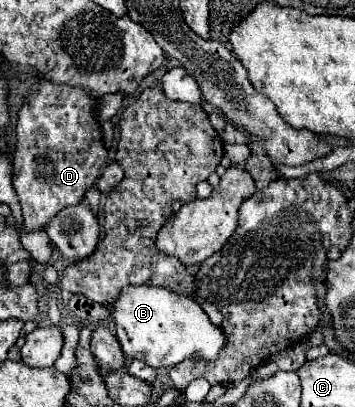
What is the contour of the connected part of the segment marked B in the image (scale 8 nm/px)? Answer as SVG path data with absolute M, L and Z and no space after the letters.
M126 287L120 293L120 299L112 305L112 317L124 355L142 359L154 369L174 367L190 357L214 361L226 349L222 327L210 321L198 301L188 295L176 295L164 287Z

